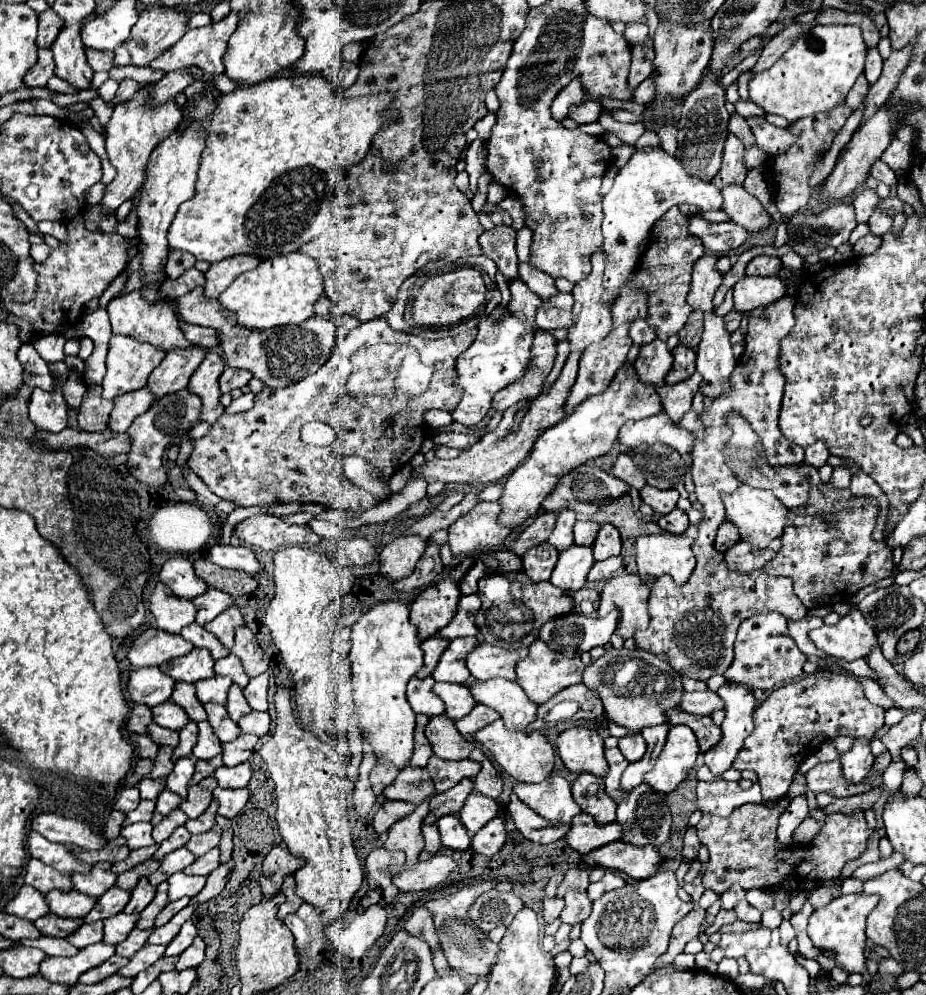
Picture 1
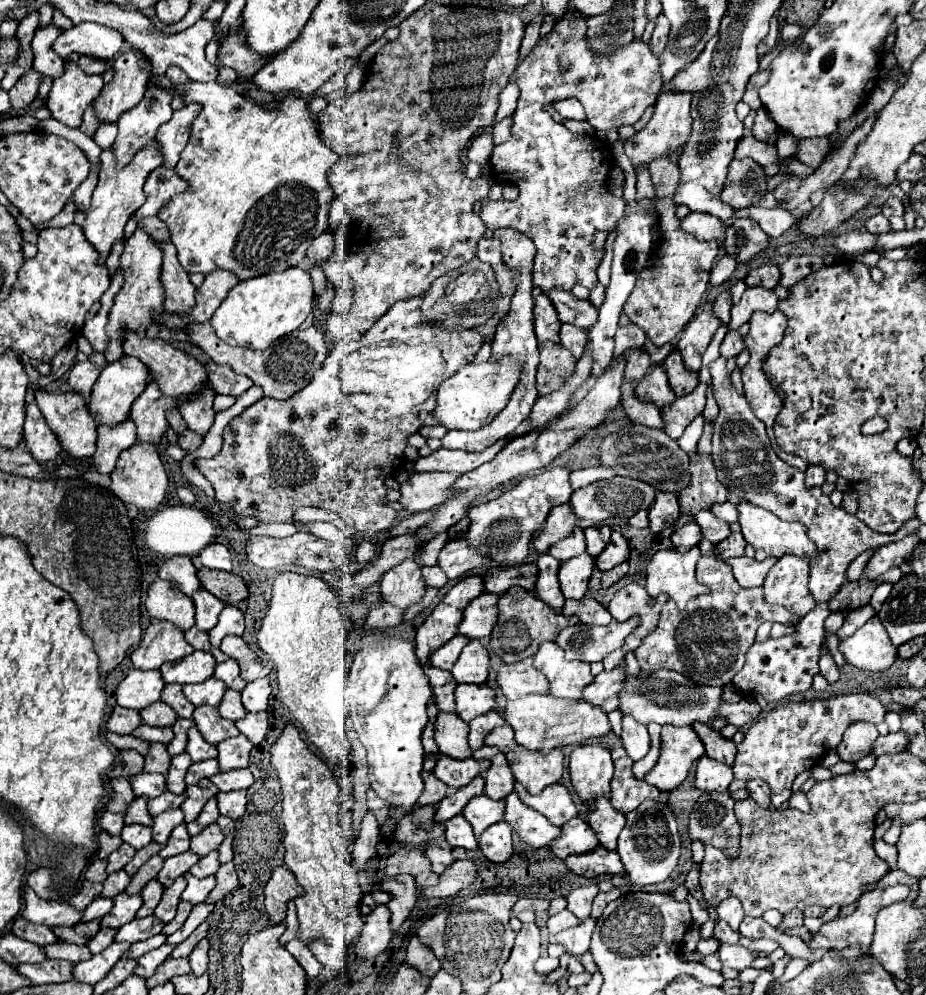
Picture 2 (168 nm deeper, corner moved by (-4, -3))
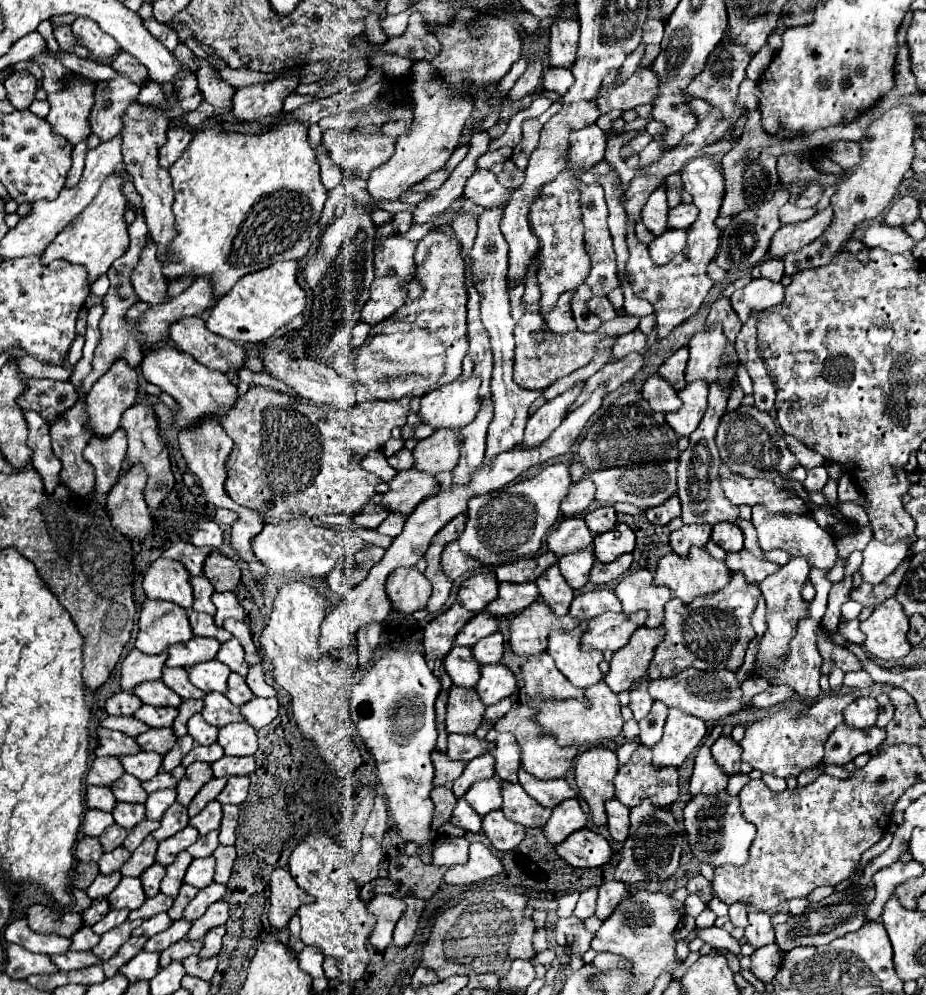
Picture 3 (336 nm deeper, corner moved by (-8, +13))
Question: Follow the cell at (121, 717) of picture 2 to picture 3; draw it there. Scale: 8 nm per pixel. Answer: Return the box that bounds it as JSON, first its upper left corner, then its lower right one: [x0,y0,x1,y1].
[105,692,143,716]

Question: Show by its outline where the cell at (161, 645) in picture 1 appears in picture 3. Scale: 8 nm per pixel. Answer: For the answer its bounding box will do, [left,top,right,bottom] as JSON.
[135,600,191,654]

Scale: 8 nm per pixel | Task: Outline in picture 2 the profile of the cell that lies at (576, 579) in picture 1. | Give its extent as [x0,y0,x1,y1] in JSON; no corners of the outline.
[559,554,595,600]

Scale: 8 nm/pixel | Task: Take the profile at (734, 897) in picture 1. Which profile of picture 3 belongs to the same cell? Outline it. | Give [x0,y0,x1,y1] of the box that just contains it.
[729,902,747,928]

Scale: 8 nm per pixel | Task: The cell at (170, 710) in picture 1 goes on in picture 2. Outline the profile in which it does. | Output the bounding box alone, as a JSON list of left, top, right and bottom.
[139,702,177,726]

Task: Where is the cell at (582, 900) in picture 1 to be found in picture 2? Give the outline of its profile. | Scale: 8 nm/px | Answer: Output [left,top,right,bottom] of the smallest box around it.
[549,918,595,956]

